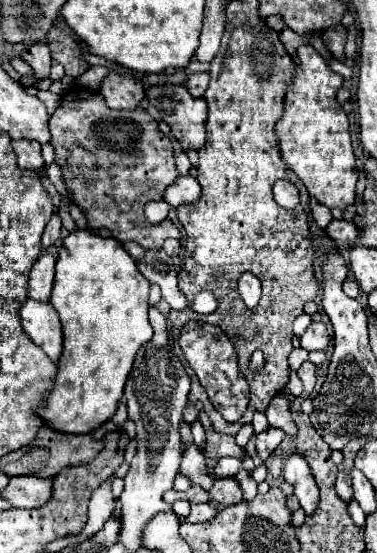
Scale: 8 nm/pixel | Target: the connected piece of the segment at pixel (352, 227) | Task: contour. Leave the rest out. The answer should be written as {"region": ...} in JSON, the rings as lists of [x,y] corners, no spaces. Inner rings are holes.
{"region":[[[332,220],[326,228],[328,236],[338,244],[354,244],[358,238],[358,228],[354,222],[346,220]]]}

